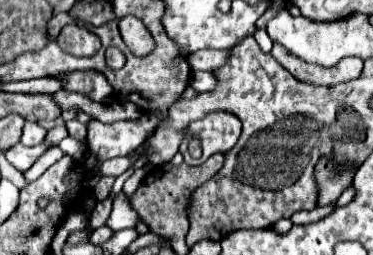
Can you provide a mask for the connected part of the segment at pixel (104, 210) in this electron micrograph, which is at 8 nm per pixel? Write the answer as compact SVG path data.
M124 178L124 182L114 182L109 196L102 201L98 201L94 211L92 211L93 214L90 215L91 233L93 233L93 231L97 228L105 225L105 221L107 221L107 219L109 218L112 210L113 199L116 194L122 191L123 185L127 179L128 178Z

